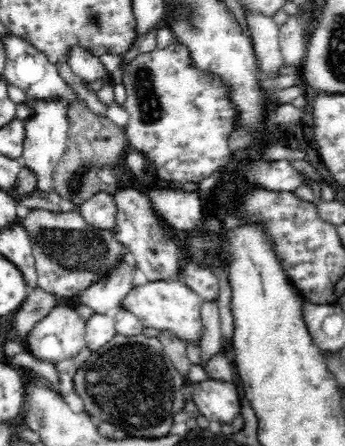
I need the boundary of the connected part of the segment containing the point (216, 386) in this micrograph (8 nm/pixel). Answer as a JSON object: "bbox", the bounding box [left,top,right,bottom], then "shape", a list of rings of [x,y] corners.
{"bbox":[194,380,241,424],"shape":[[[211,380],[197,383],[194,386],[194,404],[199,414],[213,422],[233,424],[233,420],[241,414],[240,398],[235,383]]]}

